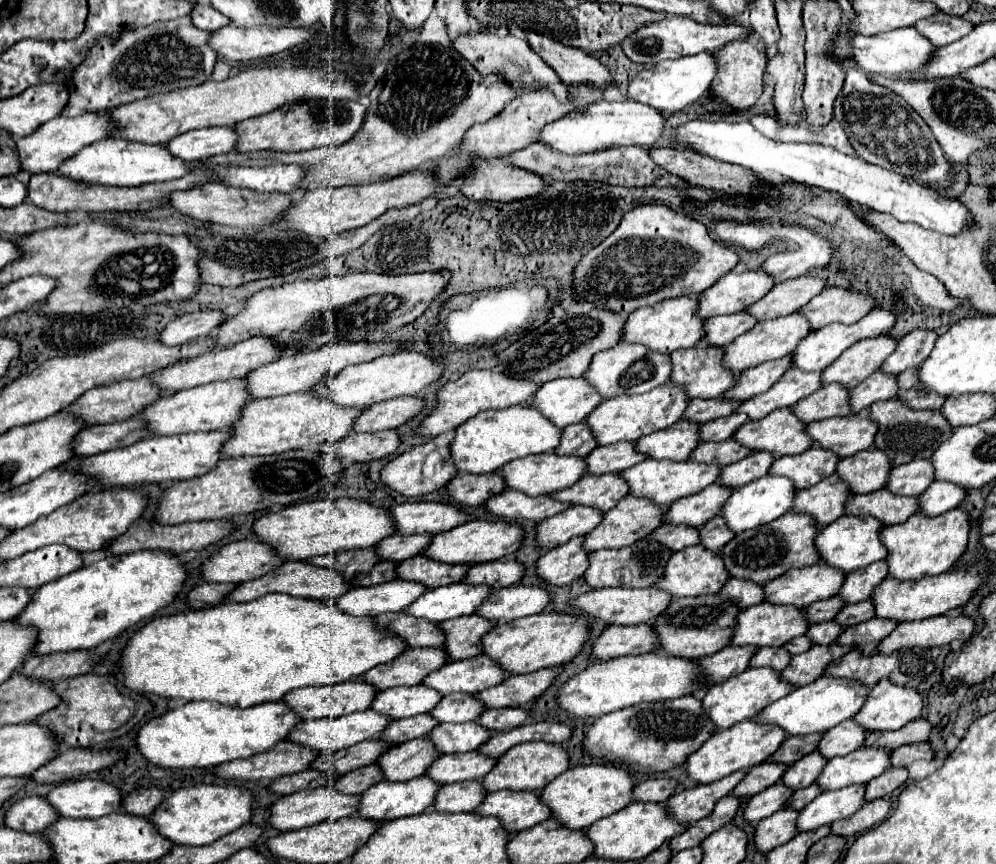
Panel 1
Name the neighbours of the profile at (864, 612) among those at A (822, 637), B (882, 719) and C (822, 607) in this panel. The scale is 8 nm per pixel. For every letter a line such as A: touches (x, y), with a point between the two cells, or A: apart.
A: touches (839, 624)
B: apart
C: touches (840, 611)

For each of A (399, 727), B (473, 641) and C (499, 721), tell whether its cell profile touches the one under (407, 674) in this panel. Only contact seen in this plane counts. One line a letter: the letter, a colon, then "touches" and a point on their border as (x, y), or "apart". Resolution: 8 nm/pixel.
A: apart
B: touches (446, 653)
C: apart

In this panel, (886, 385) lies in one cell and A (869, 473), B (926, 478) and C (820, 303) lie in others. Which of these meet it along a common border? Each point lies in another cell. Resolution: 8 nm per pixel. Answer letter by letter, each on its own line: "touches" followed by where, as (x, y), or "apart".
A: apart
B: apart
C: apart

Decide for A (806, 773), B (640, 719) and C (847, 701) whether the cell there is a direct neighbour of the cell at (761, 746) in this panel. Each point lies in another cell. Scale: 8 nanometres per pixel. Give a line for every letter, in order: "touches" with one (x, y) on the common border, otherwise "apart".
A: apart
B: touches (700, 747)
C: touches (772, 723)

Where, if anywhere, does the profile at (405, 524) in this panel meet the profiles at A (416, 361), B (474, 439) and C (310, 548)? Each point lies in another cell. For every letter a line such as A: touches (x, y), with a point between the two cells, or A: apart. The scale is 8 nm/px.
A: apart
B: apart
C: touches (393, 520)

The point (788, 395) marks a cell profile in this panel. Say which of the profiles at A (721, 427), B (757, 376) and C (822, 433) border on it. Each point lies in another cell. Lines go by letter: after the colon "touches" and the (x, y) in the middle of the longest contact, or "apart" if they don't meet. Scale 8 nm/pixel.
A: touches (743, 413)
B: touches (769, 388)
C: apart

